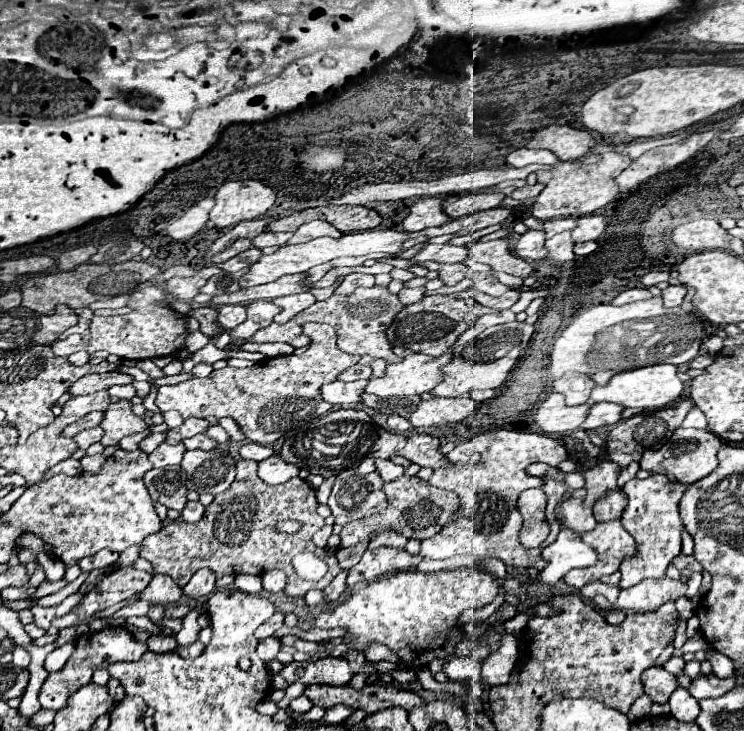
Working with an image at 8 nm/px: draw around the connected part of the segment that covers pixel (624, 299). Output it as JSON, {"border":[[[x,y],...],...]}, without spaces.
{"border":[[[631,288],[631,290],[625,290],[621,292],[617,298],[613,298],[611,302],[615,306],[621,306],[621,304],[629,304],[629,302],[635,302],[635,300],[647,300],[651,298],[651,292],[647,288]]]}

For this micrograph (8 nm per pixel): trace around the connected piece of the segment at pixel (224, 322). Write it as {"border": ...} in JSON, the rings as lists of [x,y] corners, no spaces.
{"border":[[[227,304],[227,306],[219,306],[217,310],[219,310],[219,324],[225,330],[239,326],[247,318],[247,310],[243,304]]]}

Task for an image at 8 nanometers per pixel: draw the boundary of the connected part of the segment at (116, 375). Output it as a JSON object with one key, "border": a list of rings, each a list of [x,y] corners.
{"border":[[[107,372],[107,374],[87,374],[79,378],[67,392],[71,396],[81,396],[81,394],[93,394],[99,390],[107,390],[113,384],[131,384],[133,376],[121,374],[121,372]]]}

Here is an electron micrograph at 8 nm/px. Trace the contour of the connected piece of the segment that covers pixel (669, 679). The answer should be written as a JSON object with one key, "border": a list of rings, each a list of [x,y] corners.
{"border":[[[653,666],[653,668],[649,668],[647,672],[643,672],[641,682],[643,682],[645,694],[647,694],[653,702],[657,702],[657,704],[665,704],[665,702],[669,700],[669,696],[673,694],[673,690],[677,688],[675,676],[669,674],[667,670],[659,668],[659,666]]]}

